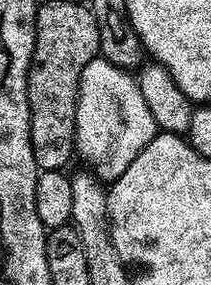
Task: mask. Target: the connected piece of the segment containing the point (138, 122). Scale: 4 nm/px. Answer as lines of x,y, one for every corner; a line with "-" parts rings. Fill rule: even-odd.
96,58
81,70
79,97
77,98
77,122
75,123
75,150
78,159
83,159
86,167
100,182
110,182
121,178
133,158
153,142
157,135
155,119
149,114
149,105
141,95
138,79
128,69
113,66
113,62

